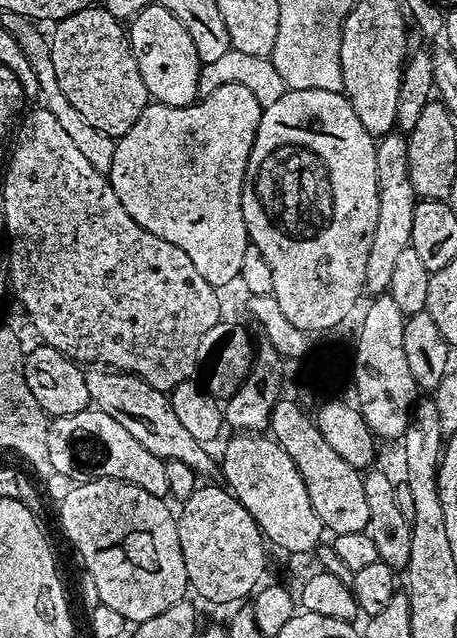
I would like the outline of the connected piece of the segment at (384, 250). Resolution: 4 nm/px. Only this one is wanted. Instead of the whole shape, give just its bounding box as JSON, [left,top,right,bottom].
[363,132,417,295]

